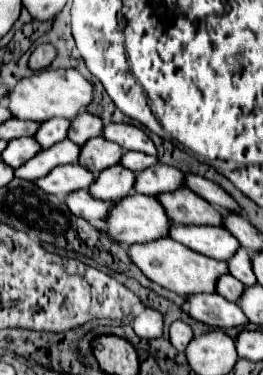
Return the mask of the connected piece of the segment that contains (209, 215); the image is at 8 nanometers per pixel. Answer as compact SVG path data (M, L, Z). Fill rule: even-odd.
M188 188L162 192L156 196L156 200L162 204L172 224L222 226L222 214L210 202L206 202Z

